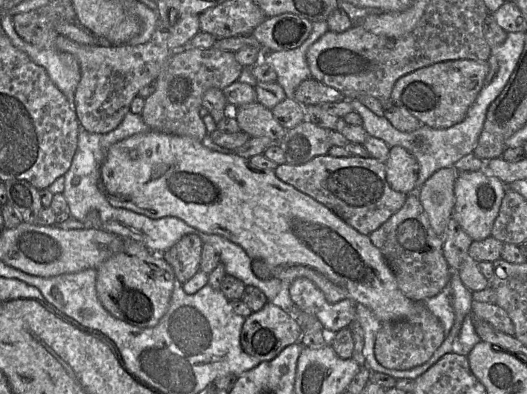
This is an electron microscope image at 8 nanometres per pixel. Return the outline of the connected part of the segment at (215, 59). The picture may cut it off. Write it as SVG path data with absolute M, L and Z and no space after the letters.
M189 46L177 50L158 74L156 89L145 99L141 117L151 131L187 136L202 142L207 134L200 115L204 93L210 88L222 91L239 79L242 70L243 67L230 51Z

